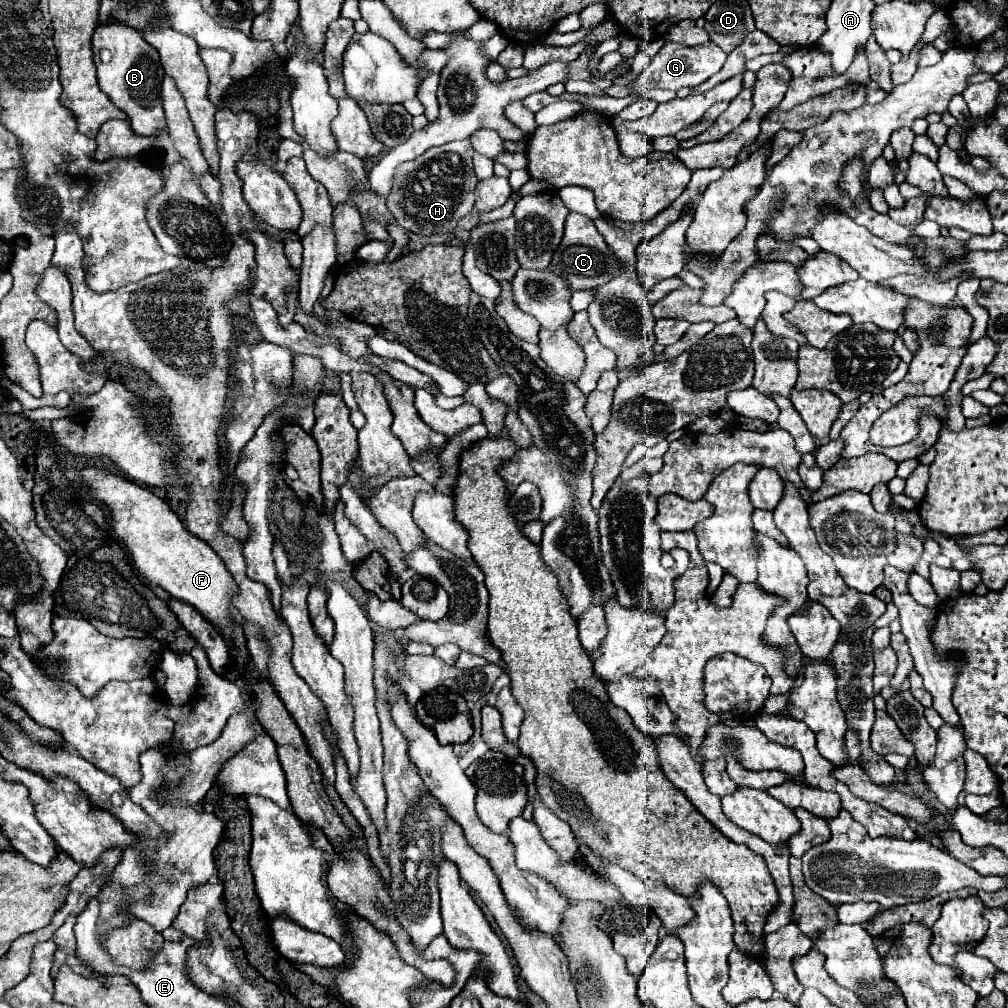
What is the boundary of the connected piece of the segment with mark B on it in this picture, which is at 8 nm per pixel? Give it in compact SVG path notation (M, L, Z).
M99 24L93 32L91 46L99 86L113 100L113 104L129 116L133 132L145 136L161 132L161 128L165 128L165 112L161 102L163 66L155 48L143 40L141 32L127 28L127 24Z

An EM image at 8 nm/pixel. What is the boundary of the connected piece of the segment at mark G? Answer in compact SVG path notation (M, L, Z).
M667 42L649 62L649 66L631 82L633 92L637 96L645 96L649 90L653 88L665 88L665 90L679 90L679 88L693 88L703 84L705 80L709 80L713 74L717 74L723 68L727 54L723 50L719 50L719 46L715 46L713 42L695 46L695 48L687 48L687 46L679 46L675 42Z

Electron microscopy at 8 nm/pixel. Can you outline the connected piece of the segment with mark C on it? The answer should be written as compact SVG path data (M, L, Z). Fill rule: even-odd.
M571 212L565 222L565 236L563 236L559 248L555 250L549 268L557 276L565 278L569 282L571 290L587 290L587 288L597 288L597 286L607 284L607 280L611 280L611 276L619 276L619 272L623 270L623 264L611 252L607 242L603 240L603 236L597 232L593 220L579 212Z

